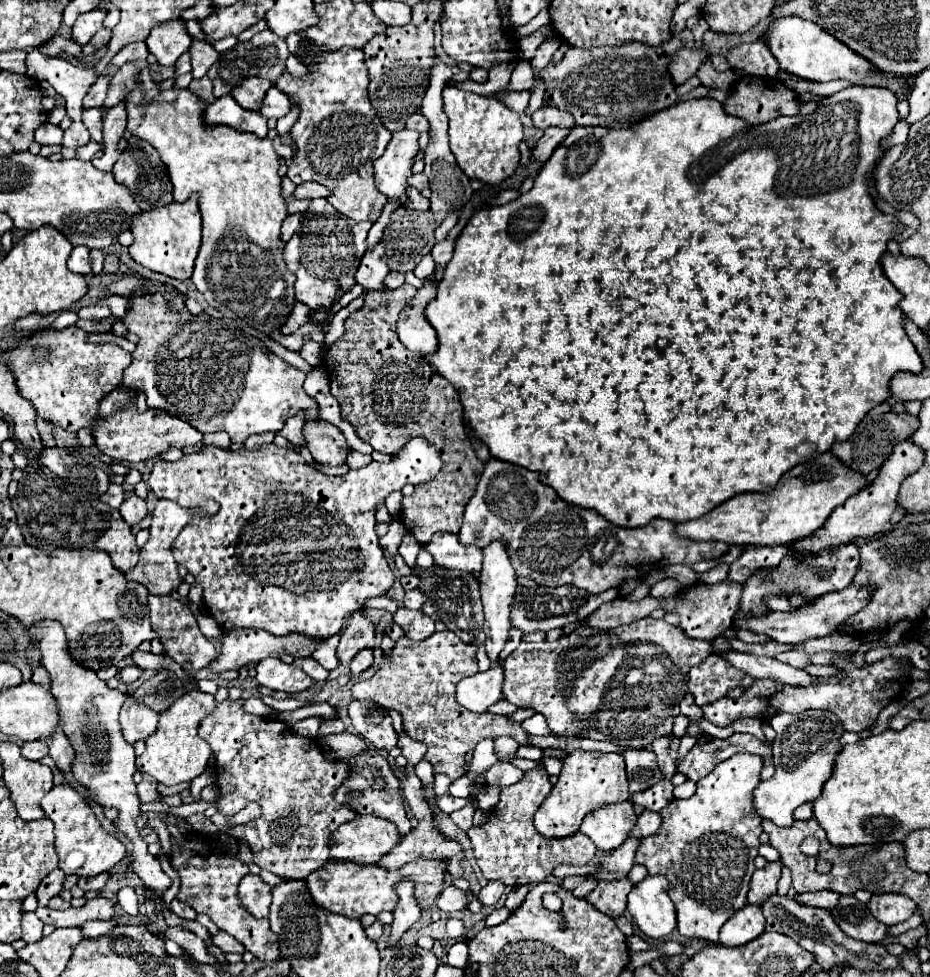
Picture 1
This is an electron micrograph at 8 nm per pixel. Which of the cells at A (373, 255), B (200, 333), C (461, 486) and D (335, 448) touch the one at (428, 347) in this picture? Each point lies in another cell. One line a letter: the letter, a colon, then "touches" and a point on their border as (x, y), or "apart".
A: apart
B: apart
C: touches (397, 334)
D: apart

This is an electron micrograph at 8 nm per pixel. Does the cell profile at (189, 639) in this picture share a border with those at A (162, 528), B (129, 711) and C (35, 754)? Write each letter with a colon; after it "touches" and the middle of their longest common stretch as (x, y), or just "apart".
A: touches (160, 595)
B: apart
C: apart

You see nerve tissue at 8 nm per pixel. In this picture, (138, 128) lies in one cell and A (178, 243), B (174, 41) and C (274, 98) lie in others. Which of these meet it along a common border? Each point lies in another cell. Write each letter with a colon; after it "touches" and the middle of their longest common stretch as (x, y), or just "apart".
A: touches (201, 225)
B: apart
C: apart

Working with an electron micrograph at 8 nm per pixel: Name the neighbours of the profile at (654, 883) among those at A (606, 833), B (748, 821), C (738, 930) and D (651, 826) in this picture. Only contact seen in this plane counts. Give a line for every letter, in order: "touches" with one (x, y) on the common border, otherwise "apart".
A: apart
B: touches (668, 895)
C: apart
D: apart

